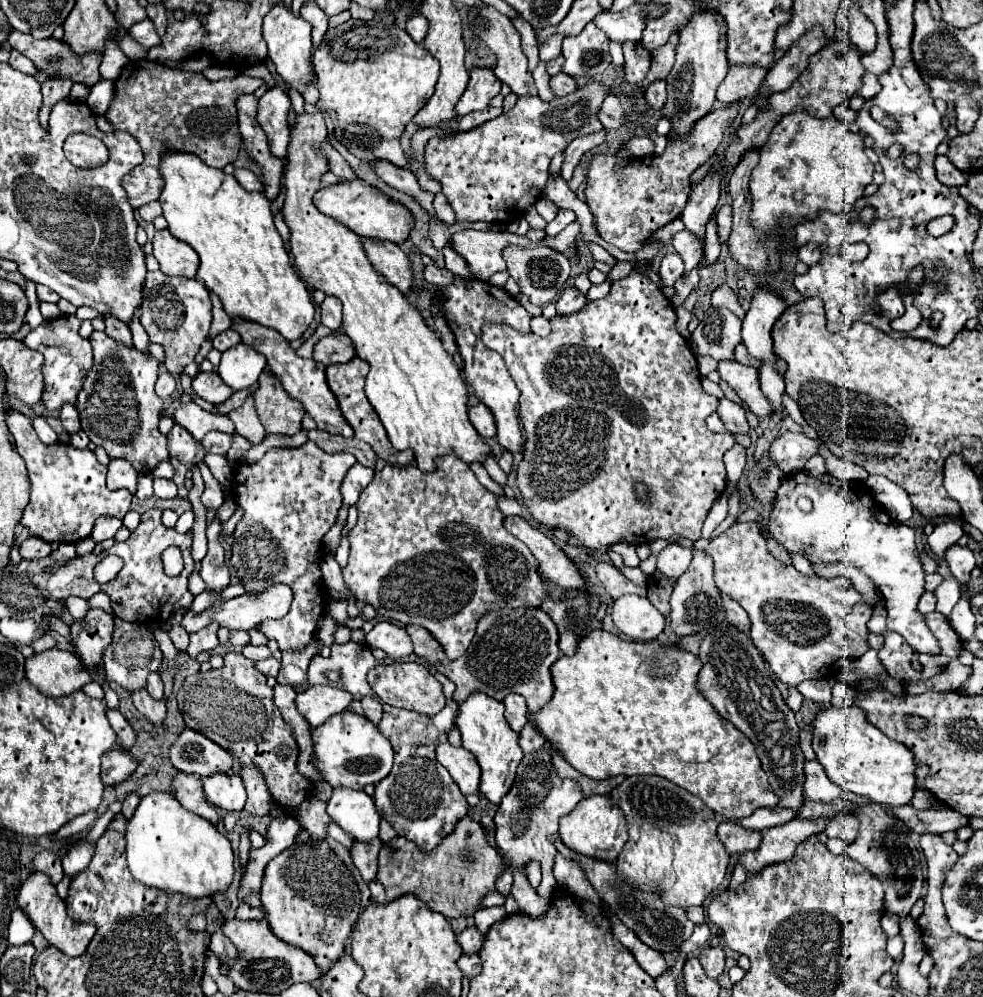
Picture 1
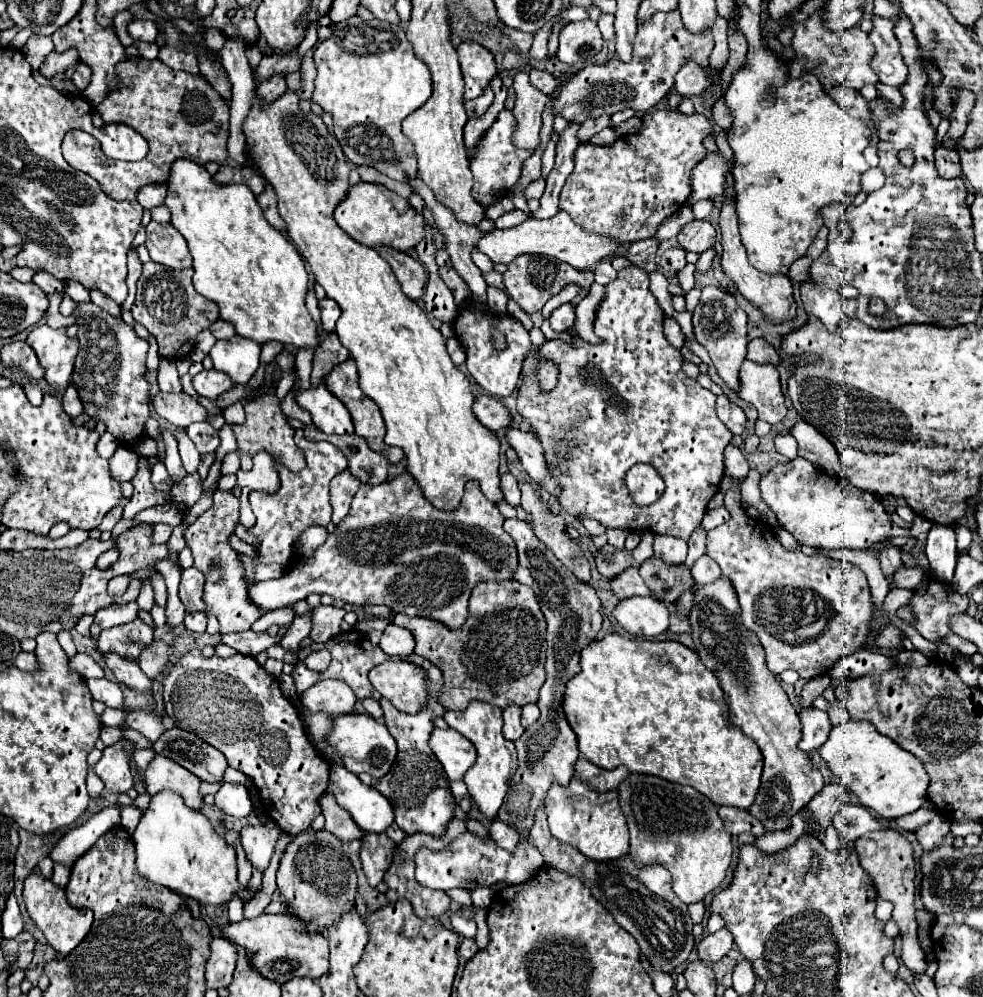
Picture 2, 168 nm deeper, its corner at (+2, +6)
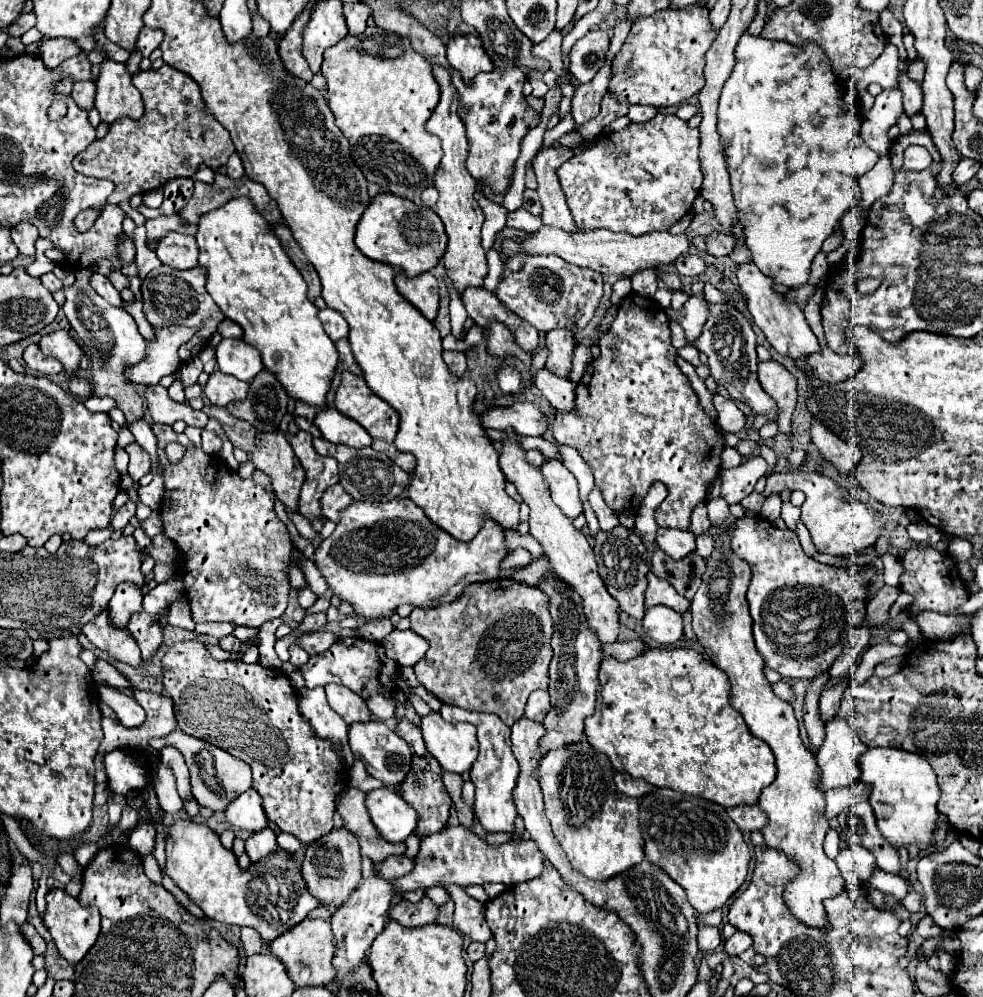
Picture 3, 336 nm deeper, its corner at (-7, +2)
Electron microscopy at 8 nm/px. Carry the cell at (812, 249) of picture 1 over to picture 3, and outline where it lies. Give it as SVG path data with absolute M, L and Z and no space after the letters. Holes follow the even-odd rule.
M833 231L833 233L825 239L825 243L823 243L823 251L829 253L829 251L837 249L841 243L843 243L843 231Z

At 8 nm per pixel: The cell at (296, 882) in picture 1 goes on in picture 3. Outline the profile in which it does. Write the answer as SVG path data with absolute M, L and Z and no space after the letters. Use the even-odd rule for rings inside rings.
M345 827L333 829L329 835L321 837L319 843L315 841L307 847L301 869L311 895L315 895L321 905L335 911L349 899L349 895L355 891L355 887L361 881L361 853L359 853L357 837Z

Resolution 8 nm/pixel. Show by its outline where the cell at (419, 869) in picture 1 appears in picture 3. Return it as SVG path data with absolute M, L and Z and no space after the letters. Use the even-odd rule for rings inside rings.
M423 897L419 903L409 903L407 899L403 899L387 913L387 917L405 927L423 927L427 923L435 923L437 905L433 905L429 897Z

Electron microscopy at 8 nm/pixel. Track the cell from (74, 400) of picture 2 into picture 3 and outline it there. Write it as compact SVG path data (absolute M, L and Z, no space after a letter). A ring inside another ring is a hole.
M69 377L69 391L75 395L75 397L79 397L79 399L87 399L87 397L91 397L91 385L89 385L89 381L87 379L81 379L81 377Z

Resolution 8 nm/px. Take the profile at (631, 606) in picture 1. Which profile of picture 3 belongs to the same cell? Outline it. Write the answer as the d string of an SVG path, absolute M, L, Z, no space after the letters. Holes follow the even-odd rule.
M663 605L649 607L643 619L645 633L661 645L671 645L683 637L683 617Z

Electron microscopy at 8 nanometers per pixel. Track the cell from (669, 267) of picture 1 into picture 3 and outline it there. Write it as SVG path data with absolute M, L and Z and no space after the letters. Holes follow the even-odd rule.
M687 253L687 255L681 255L677 261L675 261L675 269L679 271L679 275L687 275L687 277L699 277L707 271L707 265L705 261L695 255L695 253Z

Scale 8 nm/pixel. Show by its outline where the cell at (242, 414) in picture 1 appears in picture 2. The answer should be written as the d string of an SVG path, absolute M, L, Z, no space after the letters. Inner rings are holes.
M264 449L256 451L252 455L254 467L250 471L238 471L238 487L248 487L248 489L264 489L264 491L276 491L278 489L278 475L274 471L272 465L272 457L270 453L266 453Z

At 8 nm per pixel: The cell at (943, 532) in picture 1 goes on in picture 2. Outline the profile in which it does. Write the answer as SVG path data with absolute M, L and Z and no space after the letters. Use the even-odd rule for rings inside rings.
M934 525L926 539L926 555L930 571L940 583L950 583L956 567L956 531L950 525Z

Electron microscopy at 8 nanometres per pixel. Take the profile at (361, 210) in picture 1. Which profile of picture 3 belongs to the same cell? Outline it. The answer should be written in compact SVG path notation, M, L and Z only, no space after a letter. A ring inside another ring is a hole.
M379 193L365 209L361 223L357 225L355 245L361 253L365 253L365 257L399 267L407 277L417 277L439 263L447 247L447 235L433 209L419 209L415 203L407 203L407 199L391 193Z

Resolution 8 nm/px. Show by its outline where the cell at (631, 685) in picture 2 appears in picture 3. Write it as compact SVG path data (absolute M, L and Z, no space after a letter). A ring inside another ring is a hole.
M647 649L643 655L629 661L607 657L599 667L599 695L599 713L585 719L585 735L597 751L611 759L617 771L625 771L633 779L645 779L655 787L669 787L679 793L705 797L723 807L733 807L741 803L755 805L763 787L773 783L777 775L771 747L753 737L741 713L731 707L727 675L697 651Z

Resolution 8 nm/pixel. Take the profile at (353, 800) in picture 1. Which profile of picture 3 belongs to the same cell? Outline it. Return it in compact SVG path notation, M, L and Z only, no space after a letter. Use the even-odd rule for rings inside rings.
M387 787L367 793L367 809L373 825L389 843L405 843L417 827L415 809Z

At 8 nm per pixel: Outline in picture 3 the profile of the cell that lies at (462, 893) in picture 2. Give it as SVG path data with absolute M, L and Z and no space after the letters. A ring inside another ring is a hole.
M429 887L429 891L425 891L425 895L427 895L435 905L443 905L443 903L449 899L449 895L447 895L447 891L445 891L443 887Z

